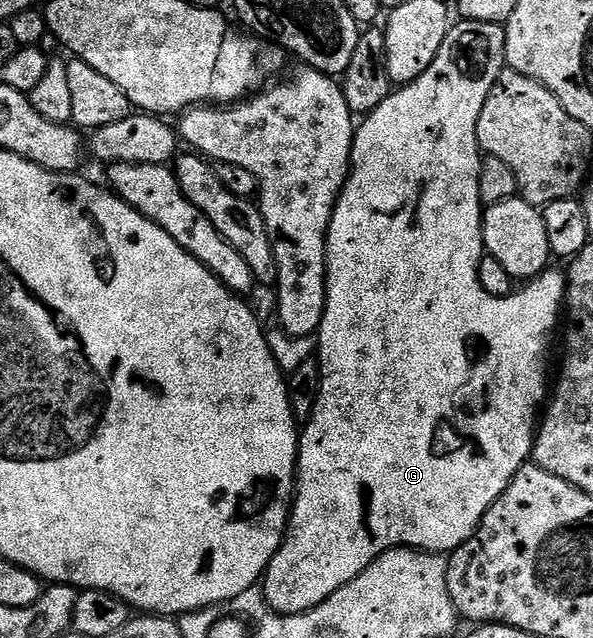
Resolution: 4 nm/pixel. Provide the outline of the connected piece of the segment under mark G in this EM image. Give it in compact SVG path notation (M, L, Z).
M460 22L457 25L457 28L456 25L449 27L446 42L442 42L442 46L438 50L434 62L426 70L426 74L422 74L414 82L393 90L386 98L386 102L382 102L382 106L378 106L378 110L369 112L367 116L359 121L352 138L352 169L348 172L348 180L345 182L344 189L340 192L338 202L334 206L334 214L328 227L328 245L326 246L326 270L328 271L328 276L326 277L326 310L322 314L322 322L320 323L318 333L320 392L316 396L314 410L310 414L310 418L303 425L300 434L300 453L296 456L296 490L288 518L288 530L284 533L284 541L278 550L278 554L274 554L268 571L262 577L264 597L268 599L268 606L273 612L281 616L293 616L299 612L311 612L323 600L328 600L330 594L342 590L342 586L346 586L346 582L358 578L358 574L362 574L362 570L366 570L366 566L370 566L370 562L374 562L391 548L419 548L422 552L434 552L437 554L452 553L455 548L462 546L474 535L477 526L482 522L482 518L490 510L490 506L494 506L494 502L504 493L506 486L510 486L514 474L518 474L518 470L522 465L529 463L532 455L532 445L536 442L538 417L541 415L542 405L545 403L546 397L550 392L548 347L552 344L552 335L556 332L556 323L559 320L561 323L562 320L562 309L565 307L568 295L568 277L563 271L556 272L552 276L552 285L549 288L544 284L540 284L541 282L536 282L531 285L531 288L533 287L532 292L517 291L510 296L491 296L490 294L486 294L486 290L482 290L482 282L478 282L478 266L480 265L480 259L486 253L484 250L484 208L480 203L480 195L478 194L478 178L480 177L482 153L480 143L476 137L476 127L478 126L478 114L482 114L482 106L486 102L486 98L490 94L494 82L500 77L500 73L506 67L504 58L504 29L498 24L469 24L467 22Z

